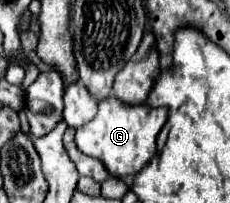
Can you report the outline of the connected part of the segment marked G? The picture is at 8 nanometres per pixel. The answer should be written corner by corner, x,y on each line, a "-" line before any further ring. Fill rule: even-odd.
116,97
104,99
98,105
98,115
76,131
76,147
98,161
110,171
110,175
124,179
136,175
156,155
156,135
164,125
164,109
152,109
148,105
128,107

